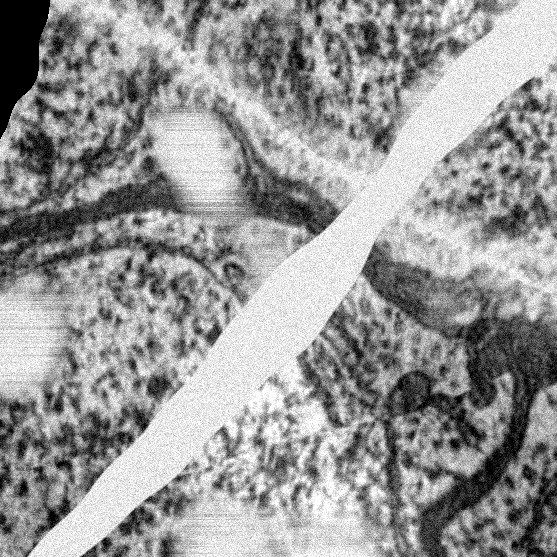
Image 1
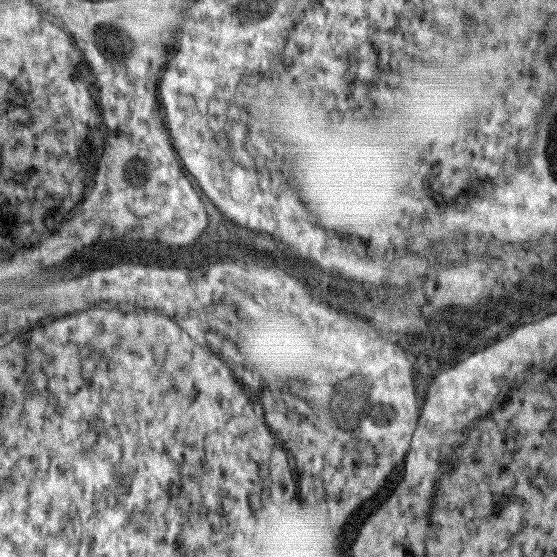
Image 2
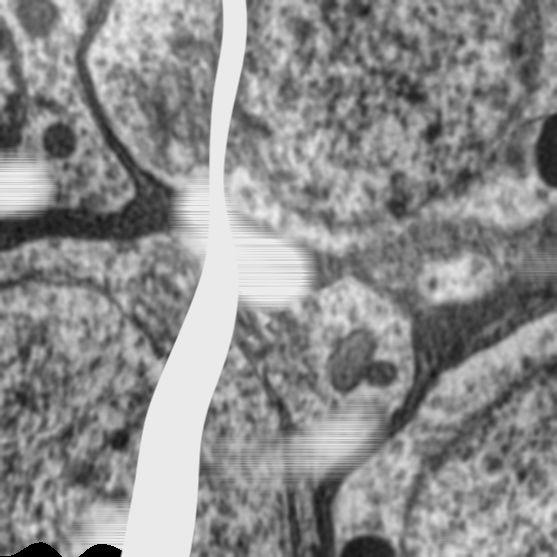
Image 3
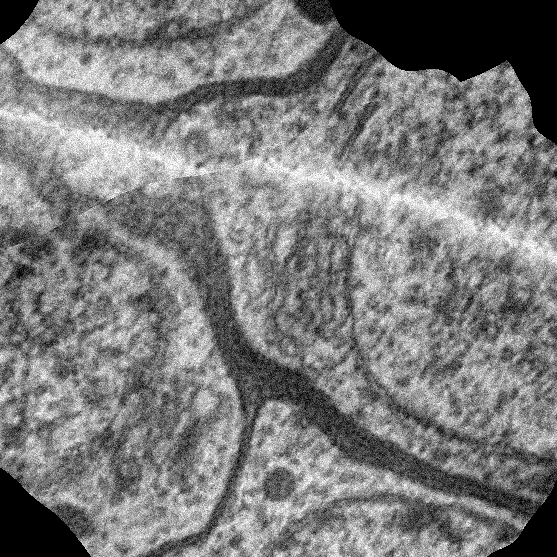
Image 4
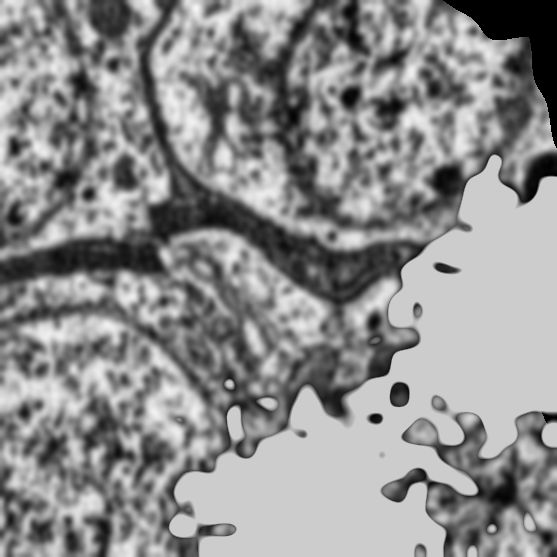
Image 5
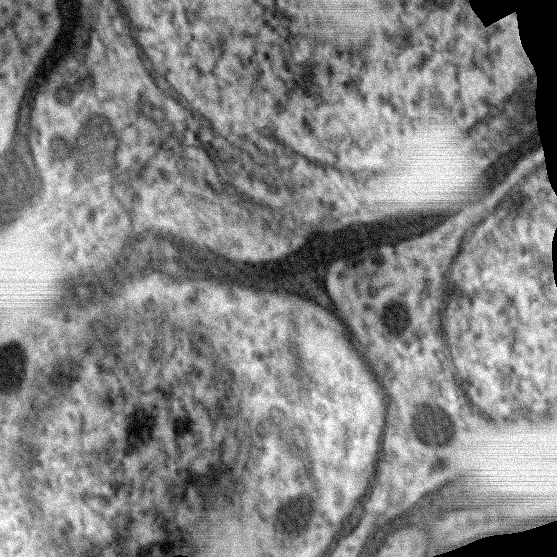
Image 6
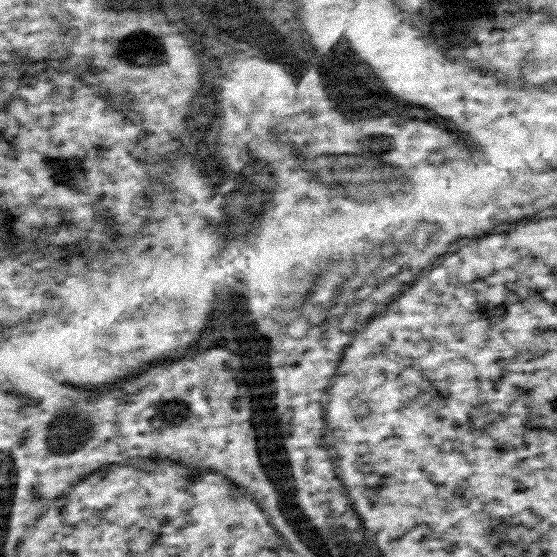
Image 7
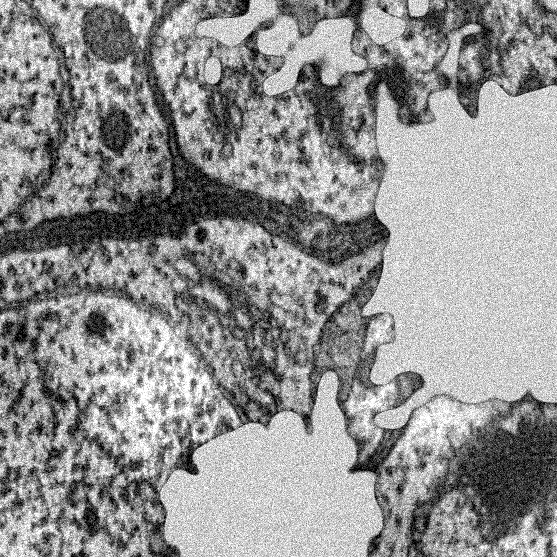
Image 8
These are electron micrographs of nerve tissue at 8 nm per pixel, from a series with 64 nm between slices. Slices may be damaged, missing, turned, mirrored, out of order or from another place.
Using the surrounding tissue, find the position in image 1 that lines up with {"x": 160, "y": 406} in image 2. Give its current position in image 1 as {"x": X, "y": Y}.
{"x": 180, "y": 346}

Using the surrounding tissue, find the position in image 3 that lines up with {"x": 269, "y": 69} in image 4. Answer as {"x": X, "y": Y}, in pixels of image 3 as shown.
{"x": 361, "y": 475}

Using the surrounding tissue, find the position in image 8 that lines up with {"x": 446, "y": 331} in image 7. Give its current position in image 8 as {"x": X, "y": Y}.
{"x": 172, "y": 414}

